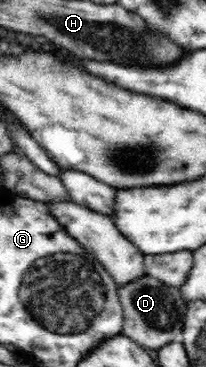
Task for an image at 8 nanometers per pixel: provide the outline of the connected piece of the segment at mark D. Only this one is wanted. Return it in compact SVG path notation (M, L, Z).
M145 274L129 284L118 286L118 293L124 310L122 334L139 347L159 351L167 344L181 340L188 302L181 297L178 287Z

